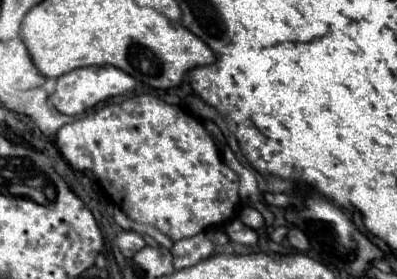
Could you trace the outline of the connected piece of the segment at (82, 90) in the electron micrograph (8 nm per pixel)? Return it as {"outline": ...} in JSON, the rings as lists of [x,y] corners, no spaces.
{"outline":[[[79,67],[79,69],[73,69],[69,73],[63,73],[57,79],[55,91],[49,95],[49,103],[59,113],[75,117],[75,115],[92,109],[112,97],[132,92],[134,88],[135,81],[133,81],[133,77],[123,73],[121,69],[115,69],[115,67]]]}

